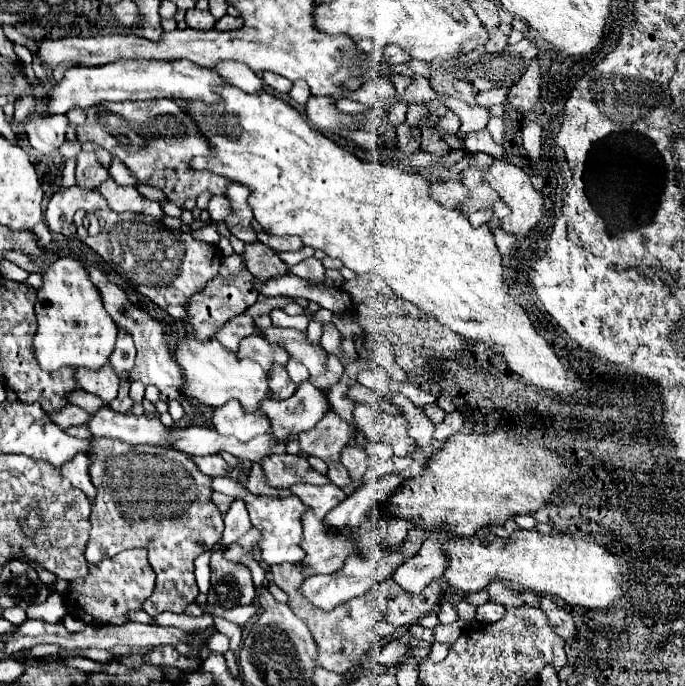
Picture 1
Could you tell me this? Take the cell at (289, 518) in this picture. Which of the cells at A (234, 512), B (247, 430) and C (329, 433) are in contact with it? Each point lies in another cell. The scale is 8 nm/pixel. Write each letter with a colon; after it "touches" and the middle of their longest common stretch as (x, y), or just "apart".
A: touches (246, 509)
B: apart
C: apart

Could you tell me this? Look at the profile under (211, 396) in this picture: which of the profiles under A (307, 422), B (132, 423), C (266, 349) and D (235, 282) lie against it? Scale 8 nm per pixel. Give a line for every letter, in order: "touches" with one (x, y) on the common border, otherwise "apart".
A: touches (263, 402)
B: apart
C: touches (253, 360)
D: touches (204, 339)

